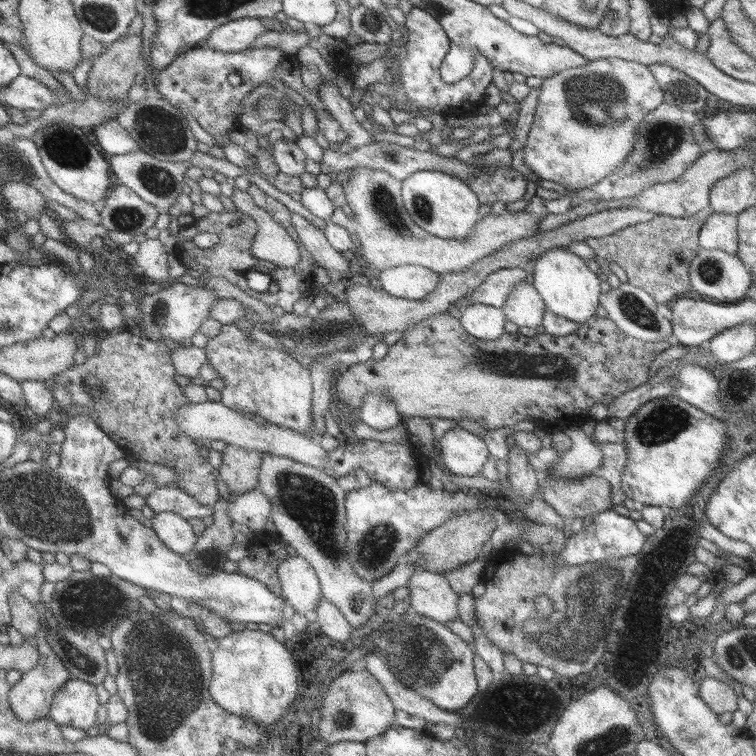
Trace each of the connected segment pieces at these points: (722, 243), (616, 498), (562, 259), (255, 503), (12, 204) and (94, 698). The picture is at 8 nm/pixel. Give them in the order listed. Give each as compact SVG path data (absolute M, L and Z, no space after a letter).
M712 212L700 229L699 249L738 254L737 215Z
M621 442L614 444L605 443L601 447L603 452L603 461L595 475L605 478L610 483L610 502L613 505L623 504L626 500L622 492L622 483L620 482L622 471L628 462L627 447L622 446Z
M563 247L548 250L534 261L533 285L540 293L545 310L560 318L565 318L578 325L588 322L596 316L598 310L600 278L584 263L584 259Z
M261 486L246 495L238 496L232 502L232 520L237 526L247 526L257 535L264 533L268 520L273 518L274 505L270 498L264 494Z
M26 181L6 183L2 193L5 204L12 212L22 210L31 218L39 219L40 214L46 210L47 196L36 185Z
M73 678L55 696L50 718L60 726L90 730L98 722L100 696L96 685L82 678Z

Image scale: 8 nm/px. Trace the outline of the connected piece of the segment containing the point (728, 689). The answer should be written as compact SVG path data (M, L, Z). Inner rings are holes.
M699 676L699 691L702 700L716 713L734 712L737 710L738 695L733 687L712 677Z

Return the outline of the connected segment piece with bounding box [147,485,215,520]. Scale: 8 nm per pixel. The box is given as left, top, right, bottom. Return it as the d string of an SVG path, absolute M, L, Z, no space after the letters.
M169 485L155 489L147 498L147 504L158 514L172 512L190 520L214 516L213 506L202 505L194 496L179 487Z

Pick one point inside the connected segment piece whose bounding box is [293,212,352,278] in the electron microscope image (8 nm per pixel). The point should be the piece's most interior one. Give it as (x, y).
(327, 255)

